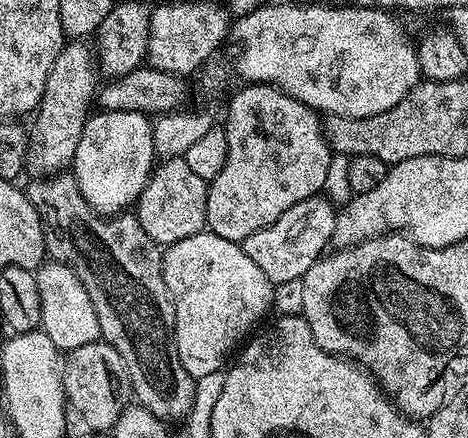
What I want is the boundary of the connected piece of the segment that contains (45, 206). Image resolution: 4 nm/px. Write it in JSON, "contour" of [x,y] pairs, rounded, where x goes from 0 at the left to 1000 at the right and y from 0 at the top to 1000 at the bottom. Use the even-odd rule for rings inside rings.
{"contour":[[[126,395],[73,409],[56,427],[56,443],[90,498],[100,584],[118,598],[145,605],[179,644],[188,678],[197,678],[205,724],[214,733],[218,774],[239,788],[239,797],[248,797],[256,815],[265,815],[278,854],[284,909],[342,959],[395,959],[415,922],[419,870],[385,824],[380,790],[372,783],[363,749],[372,733],[372,683],[359,669],[359,651],[346,621],[348,566],[333,550],[325,550],[316,532],[308,532],[293,489],[254,486],[220,495],[205,486],[171,441],[156,397]]]}

